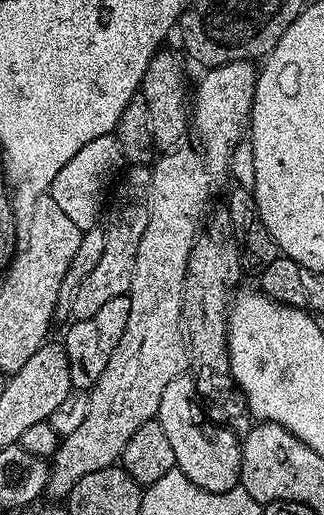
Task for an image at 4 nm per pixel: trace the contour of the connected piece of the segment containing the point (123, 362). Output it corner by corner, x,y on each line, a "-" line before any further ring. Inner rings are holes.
238,60
237,62
229,62
222,64
216,68
208,68
202,73
204,76
200,78
199,85
193,88
193,136
195,132
195,145
192,148
188,146
180,146
174,152
160,155
158,159
150,165
151,169
151,185
149,186
149,226
145,226
145,234
141,234
141,242
137,246
137,258
133,266
133,282
131,283
131,291
129,293
131,301
129,302
129,322
125,326
125,334
121,334
121,342
117,342
117,350
113,350
113,358
109,358
109,366
105,366
105,370
101,373
101,378
97,378
97,382
89,389
89,415
81,422
81,426
77,430
73,430
73,434
62,437
59,441
59,448
55,451
53,459
50,461
49,467
51,477
47,480
46,495
59,496
66,498
73,490
73,486
85,474
93,474
93,470
101,470
102,468
112,467
122,457
125,450
125,442
129,442
129,438
133,438
133,430
137,430
137,426
141,426
145,422
156,419
161,406
161,393
165,391
165,386
169,386
169,382
173,382
175,376
184,375
189,368
189,349
185,339
185,329
183,326
183,283
185,282
185,270
189,262
189,254
191,248
195,244
195,238
201,228
201,221
208,215
209,207
207,203
218,194
223,188
223,183
228,183
229,169
231,166
231,155
233,150
238,146
240,140
244,139
245,129
248,127
251,119
251,107
253,106
253,94
255,93
255,78
257,68
254,63

